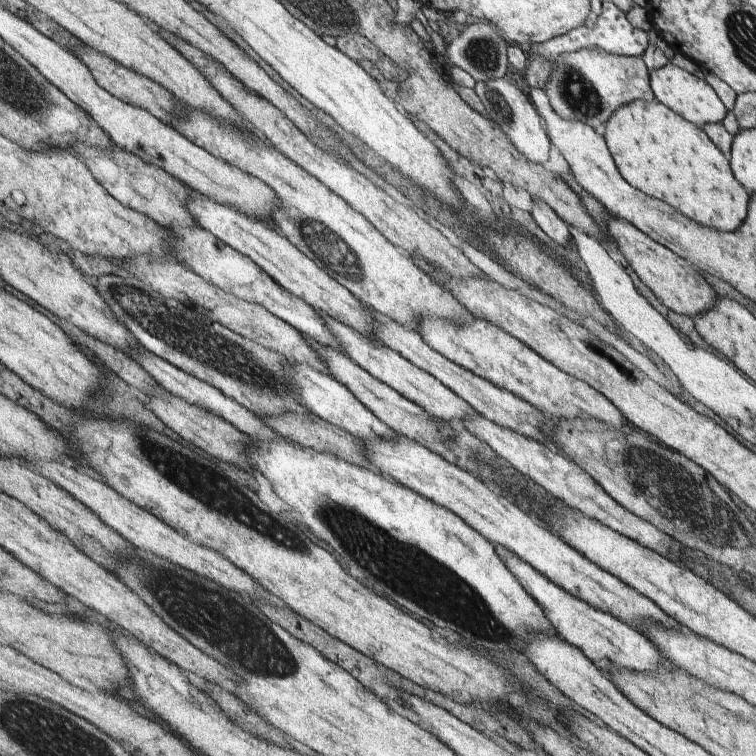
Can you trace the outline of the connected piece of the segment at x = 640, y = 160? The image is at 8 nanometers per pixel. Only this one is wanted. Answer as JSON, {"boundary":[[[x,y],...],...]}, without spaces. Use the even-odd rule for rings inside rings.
{"boundary":[[[637,100],[622,105],[606,123],[604,138],[618,170],[630,186],[667,202],[684,216],[716,230],[733,231],[744,222],[750,196],[733,175],[729,158],[710,140],[703,128],[682,118],[662,102]]]}

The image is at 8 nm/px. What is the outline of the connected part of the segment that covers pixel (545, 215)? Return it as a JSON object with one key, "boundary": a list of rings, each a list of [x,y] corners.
{"boundary":[[[533,199],[532,209],[530,210],[532,218],[536,220],[538,226],[554,240],[554,242],[567,246],[571,239],[568,231],[567,222],[556,214],[556,211],[548,206],[547,202]]]}

